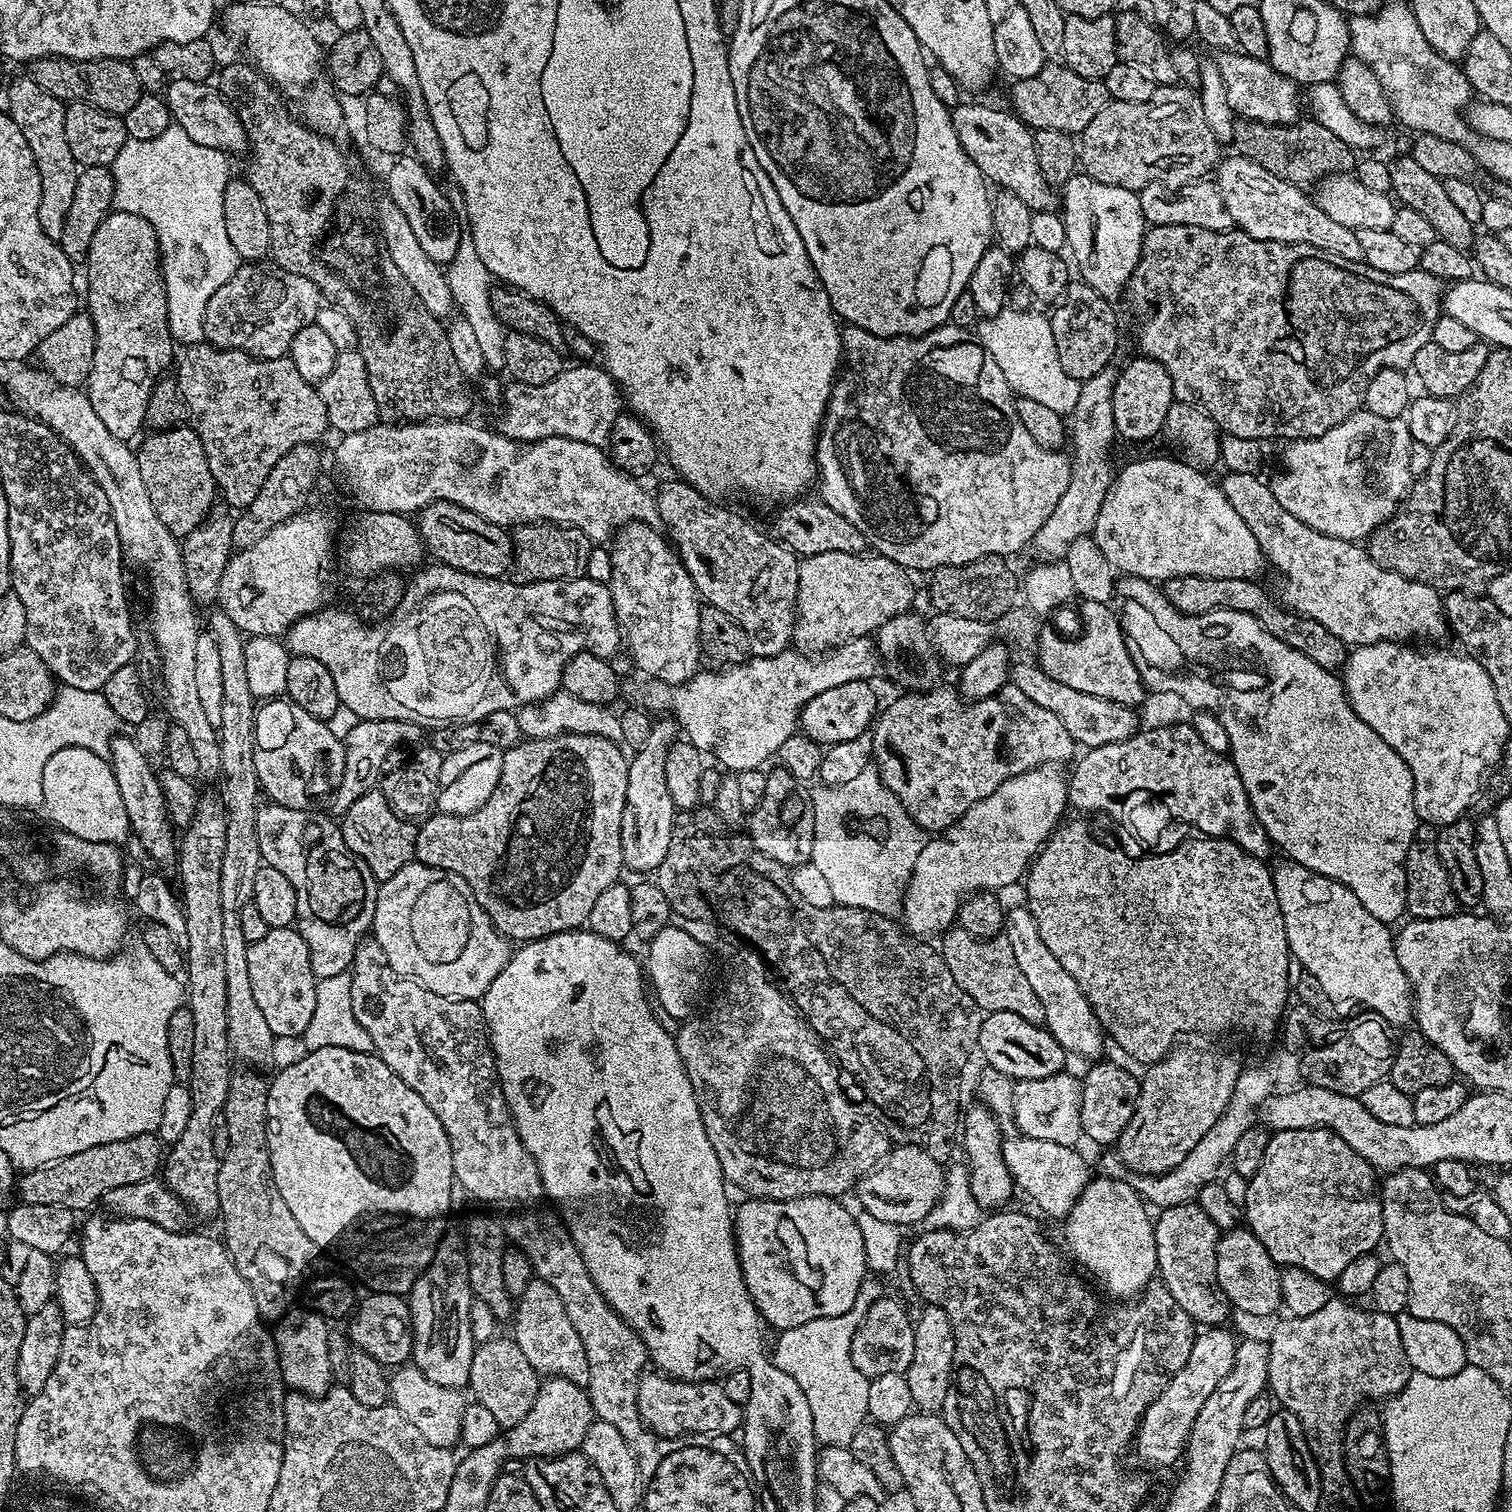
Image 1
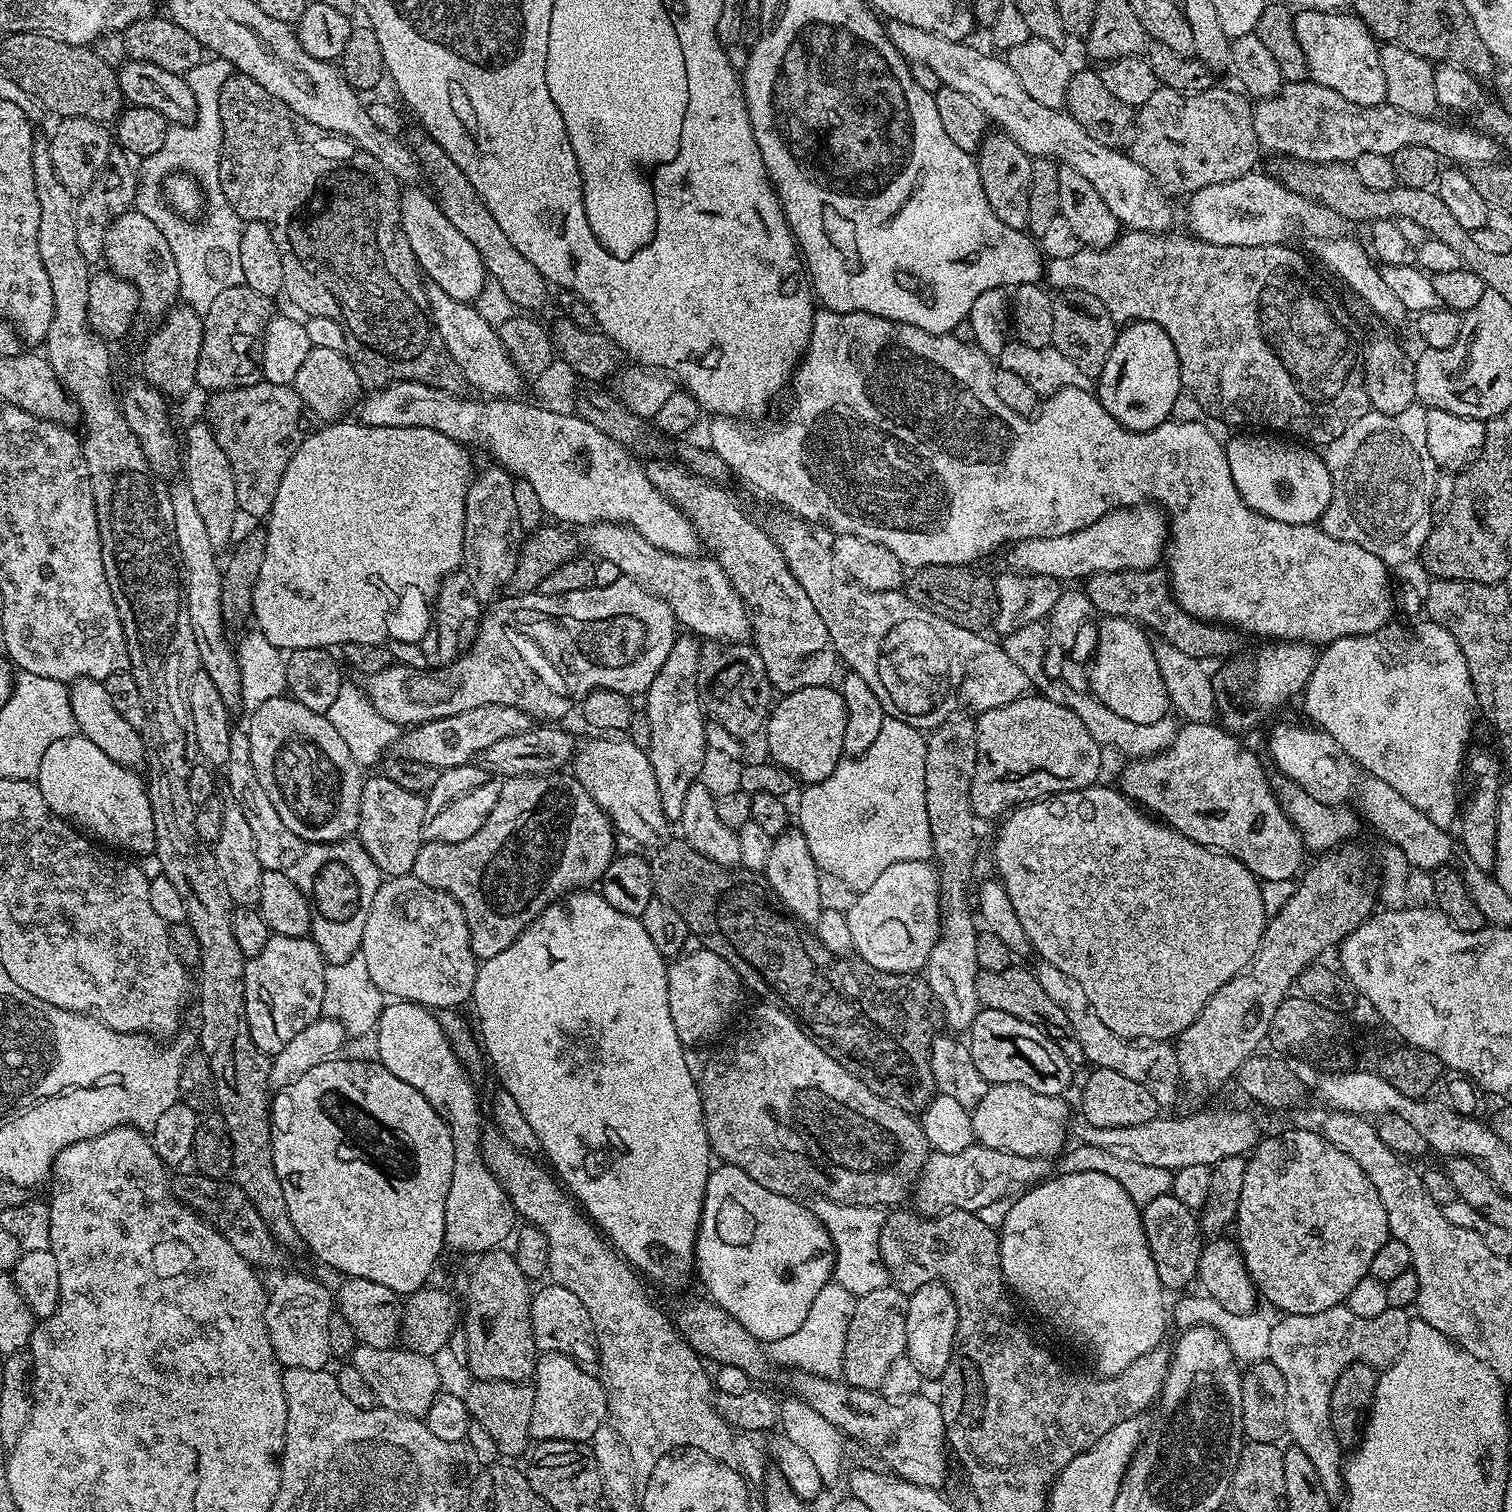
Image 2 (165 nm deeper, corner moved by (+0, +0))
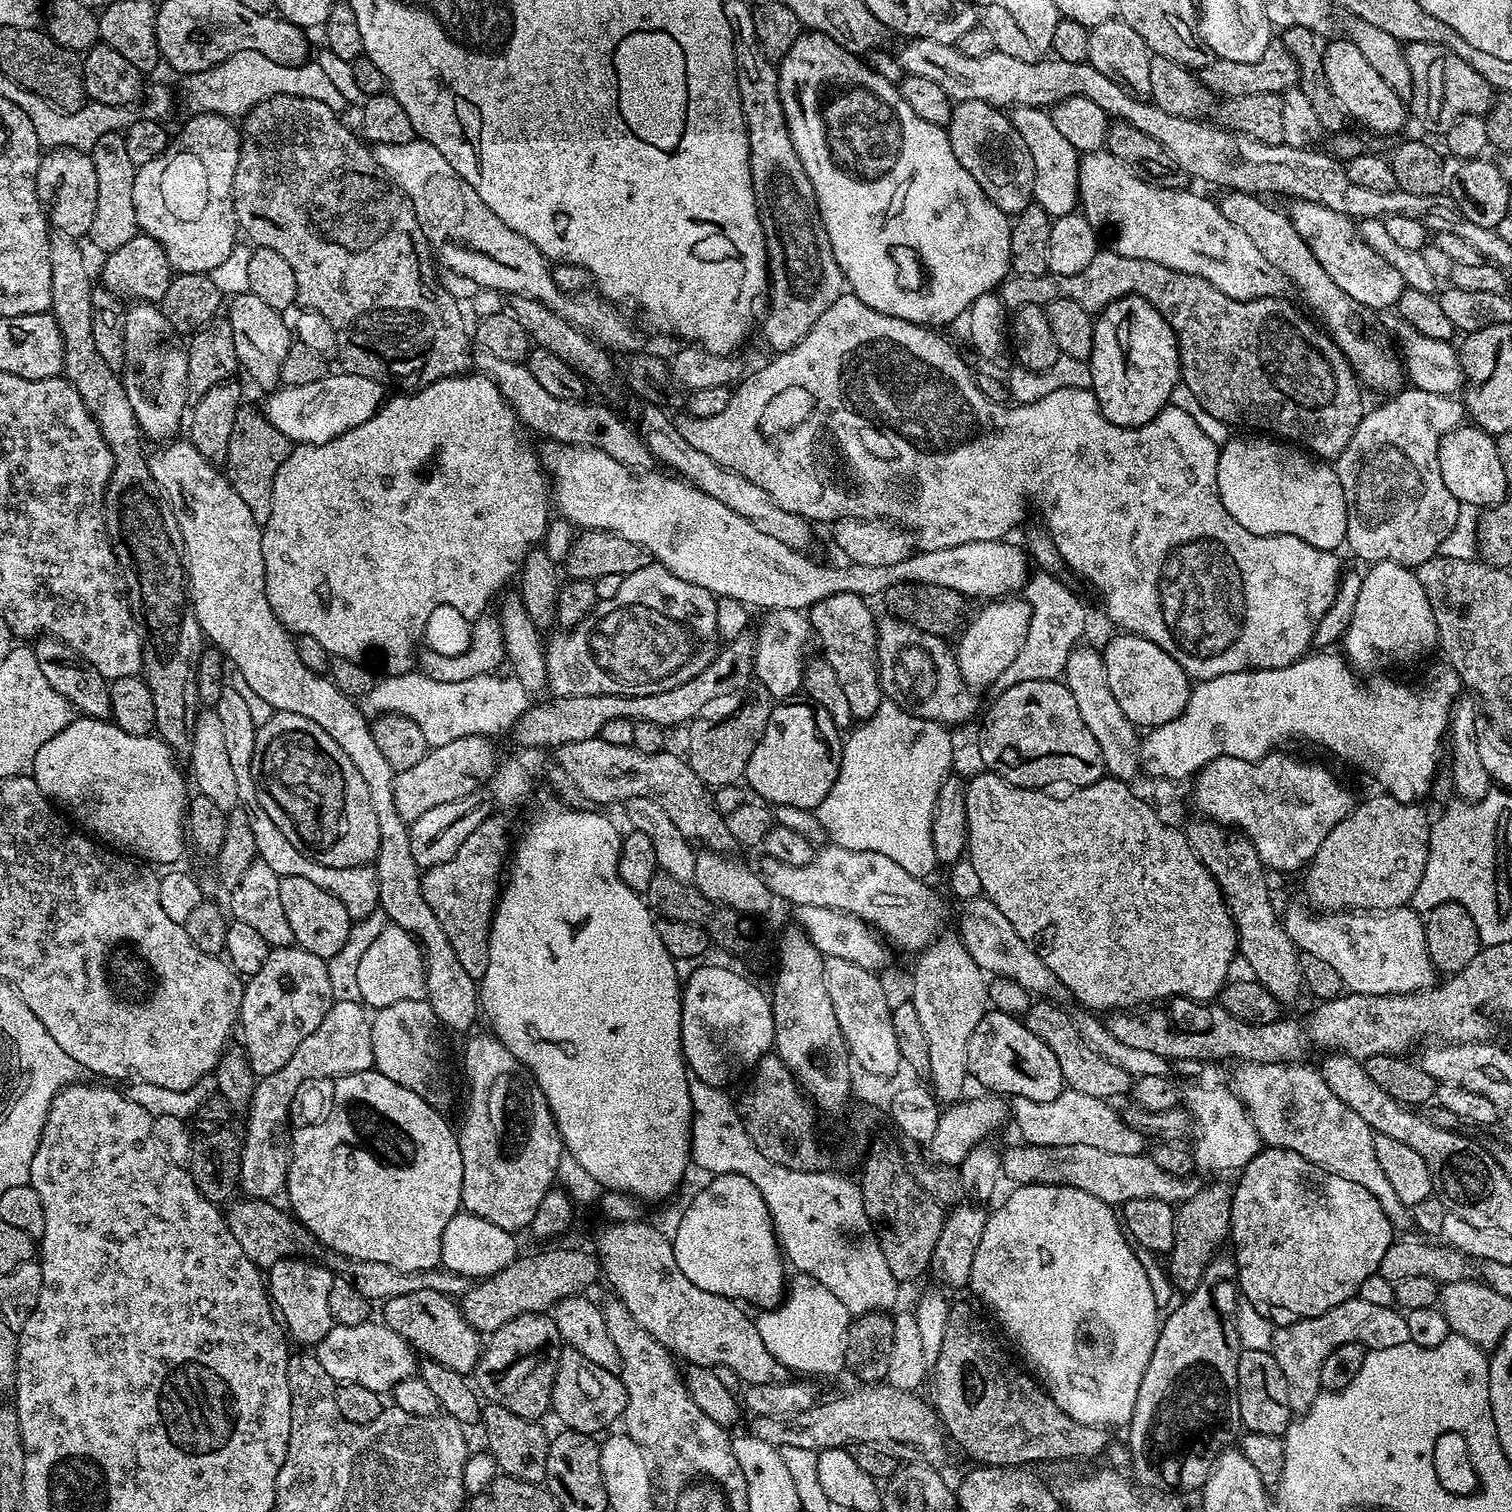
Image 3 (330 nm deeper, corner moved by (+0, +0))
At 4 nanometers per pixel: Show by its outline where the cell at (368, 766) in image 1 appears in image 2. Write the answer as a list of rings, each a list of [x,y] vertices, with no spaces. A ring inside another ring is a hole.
[[[486,704],[463,710],[462,713],[450,714],[449,717],[435,717],[425,724],[418,724],[405,731],[394,745],[394,752],[399,759],[426,762],[441,770],[457,768],[473,763],[483,757],[486,746],[502,742],[514,734],[522,734],[533,727],[533,717],[509,704]]]

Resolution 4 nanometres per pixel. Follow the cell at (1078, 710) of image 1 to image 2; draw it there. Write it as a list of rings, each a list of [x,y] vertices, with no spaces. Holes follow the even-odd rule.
[[[775,511],[762,520],[765,534],[772,539],[774,546],[778,546],[778,550],[782,550],[786,566],[790,566],[790,572],[794,578],[798,578],[802,590],[806,590],[810,602],[814,602],[814,610],[818,610],[822,622],[826,622],[826,630],[830,630],[837,657],[843,663],[845,660],[849,664],[847,667],[858,674],[858,678],[866,678],[866,686],[870,686],[874,694],[880,696],[889,717],[921,730],[931,730],[957,715],[963,709],[960,708],[963,704],[973,708],[968,710],[979,714],[991,708],[1006,706],[1033,691],[1030,678],[1026,678],[1024,671],[1010,659],[1010,654],[1006,654],[1003,643],[996,641],[995,644],[987,640],[987,635],[966,630],[918,606],[903,591],[871,592],[861,584],[840,580],[841,573],[831,547],[816,537],[817,529],[793,512]]]

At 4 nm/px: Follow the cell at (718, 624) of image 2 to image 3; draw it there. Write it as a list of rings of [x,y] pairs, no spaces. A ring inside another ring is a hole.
[[[774,608],[763,613],[760,620],[760,632],[756,636],[756,659],[754,661],[754,676],[759,687],[770,690],[770,694],[777,701],[783,702],[795,697],[801,691],[804,683],[804,665],[806,655],[804,651],[808,648],[808,636],[813,635],[812,625],[808,622],[808,617],[803,611],[795,608]]]

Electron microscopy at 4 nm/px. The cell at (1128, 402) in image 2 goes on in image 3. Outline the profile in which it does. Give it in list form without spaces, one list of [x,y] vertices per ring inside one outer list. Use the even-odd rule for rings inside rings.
[[[1123,296],[1114,302],[1110,302],[1110,306],[1103,308],[1095,317],[1092,329],[1094,330],[1094,346],[1092,347],[1090,357],[1090,367],[1092,369],[1092,387],[1090,390],[1096,395],[1096,401],[1102,410],[1102,414],[1110,423],[1117,424],[1123,428],[1137,428],[1146,422],[1150,422],[1163,408],[1169,407],[1172,391],[1176,389],[1176,385],[1181,383],[1182,380],[1180,345],[1176,342],[1174,330],[1166,322],[1166,318],[1162,318],[1162,314],[1158,314],[1158,310],[1154,310],[1154,306],[1150,306],[1150,302],[1146,302],[1146,298],[1142,298],[1141,296]]]

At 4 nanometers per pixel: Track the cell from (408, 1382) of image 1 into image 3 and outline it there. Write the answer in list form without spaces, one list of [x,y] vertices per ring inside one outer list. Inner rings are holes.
[[[369,1320],[361,1326],[333,1325],[315,1345],[314,1355],[336,1383],[358,1384],[381,1394],[391,1393],[398,1382],[415,1375],[418,1368],[417,1357],[408,1341],[378,1320]]]

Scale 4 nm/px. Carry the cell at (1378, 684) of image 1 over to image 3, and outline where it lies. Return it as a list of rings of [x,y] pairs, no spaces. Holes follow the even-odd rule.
[[[1332,650],[1314,652],[1301,656],[1290,666],[1250,668],[1247,672],[1218,674],[1218,678],[1193,683],[1182,714],[1143,733],[1140,742],[1141,769],[1149,777],[1183,782],[1195,777],[1214,758],[1233,756],[1243,760],[1261,760],[1269,755],[1271,748],[1268,747],[1275,740],[1301,736],[1312,744],[1329,748],[1334,755],[1352,764],[1361,764],[1384,787],[1381,789],[1387,795],[1398,798],[1398,802],[1414,804],[1423,801],[1429,795],[1441,759],[1440,744],[1442,748],[1452,707],[1462,692],[1460,675],[1451,666],[1443,666],[1430,669],[1421,684],[1399,684],[1384,676],[1388,674],[1376,674],[1369,679],[1373,680],[1368,685],[1364,685],[1360,684],[1361,677],[1343,655],[1335,656]]]

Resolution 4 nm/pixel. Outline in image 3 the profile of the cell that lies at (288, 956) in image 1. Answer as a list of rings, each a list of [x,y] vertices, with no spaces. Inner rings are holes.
[[[299,946],[271,949],[262,970],[247,977],[240,1003],[238,1028],[239,1031],[244,1031],[242,1051],[248,1058],[253,1076],[257,1078],[269,1076],[274,1074],[274,1070],[282,1070],[282,1066],[290,1062],[294,1050],[298,1050],[298,1045],[309,1034],[314,1034],[314,1030],[318,1030],[322,1018],[326,1018],[333,1003],[327,960],[318,958],[318,954],[310,954],[310,950]]]

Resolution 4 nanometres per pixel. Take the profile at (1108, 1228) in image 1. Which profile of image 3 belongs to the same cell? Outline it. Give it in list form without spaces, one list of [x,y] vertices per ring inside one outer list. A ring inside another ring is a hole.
[[[1022,1184],[1011,1190],[1013,1192],[997,1208],[995,1205],[989,1211],[986,1230],[982,1230],[982,1242],[978,1242],[974,1250],[974,1262],[970,1266],[967,1287],[972,1288],[973,1294],[996,1315],[997,1322],[1008,1331],[1009,1338],[1024,1355],[1023,1363],[1027,1371],[1038,1377],[1040,1387],[1048,1393],[1058,1410],[1074,1418],[1074,1422],[1082,1422],[1086,1426],[1109,1430],[1115,1430],[1119,1424],[1120,1427],[1126,1426],[1132,1421],[1138,1386],[1142,1386],[1142,1374],[1146,1374],[1146,1366],[1150,1366],[1150,1354],[1154,1354],[1156,1336],[1160,1333],[1158,1316],[1156,1320],[1156,1292],[1152,1289],[1152,1280],[1148,1277],[1143,1262],[1136,1257],[1137,1249],[1126,1235],[1117,1213],[1116,1216],[1112,1213],[1115,1212],[1113,1205],[1094,1198],[1094,1194],[1086,1194],[1086,1190],[1078,1190],[1065,1184]]]

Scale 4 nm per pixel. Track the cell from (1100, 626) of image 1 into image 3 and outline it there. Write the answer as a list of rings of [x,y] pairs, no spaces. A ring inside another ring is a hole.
[[[1116,634],[1105,648],[1102,648],[1106,678],[1110,681],[1110,690],[1114,694],[1118,706],[1122,706],[1122,714],[1130,718],[1130,722],[1147,730],[1157,728],[1182,714],[1188,701],[1190,678],[1154,642],[1139,634]]]

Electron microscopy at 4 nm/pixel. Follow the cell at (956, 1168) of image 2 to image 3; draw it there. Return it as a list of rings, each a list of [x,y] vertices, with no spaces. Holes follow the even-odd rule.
[[[1017,1142],[1013,1148],[1003,1149],[1002,1172],[1005,1177],[1009,1176],[1013,1185],[1022,1184],[1065,1184],[1078,1190],[1086,1190],[1086,1194],[1094,1194],[1102,1202],[1113,1206],[1123,1206],[1134,1198],[1158,1198],[1162,1202],[1179,1206],[1186,1203],[1202,1187],[1201,1181],[1196,1181],[1195,1175],[1179,1176],[1170,1174],[1158,1166],[1158,1162],[1152,1160],[1148,1154],[1108,1154],[1097,1147],[1091,1146],[1058,1146],[1057,1148],[1043,1148],[1040,1145]]]

